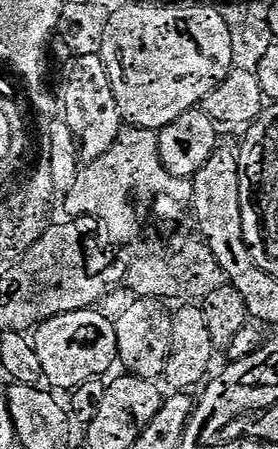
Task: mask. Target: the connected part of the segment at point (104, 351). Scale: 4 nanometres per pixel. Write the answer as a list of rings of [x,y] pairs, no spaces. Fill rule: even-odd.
[[[87,308],[71,311],[70,313],[57,314],[54,317],[41,321],[36,326],[37,334],[33,337],[33,349],[37,352],[37,361],[41,367],[41,373],[46,377],[50,388],[76,390],[80,385],[101,379],[101,376],[112,367],[117,356],[117,327],[112,320],[109,321],[101,313],[96,313],[96,308]]]

